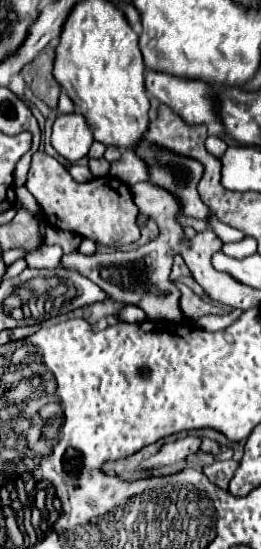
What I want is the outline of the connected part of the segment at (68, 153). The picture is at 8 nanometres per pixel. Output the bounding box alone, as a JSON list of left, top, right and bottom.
[51,113,93,163]

